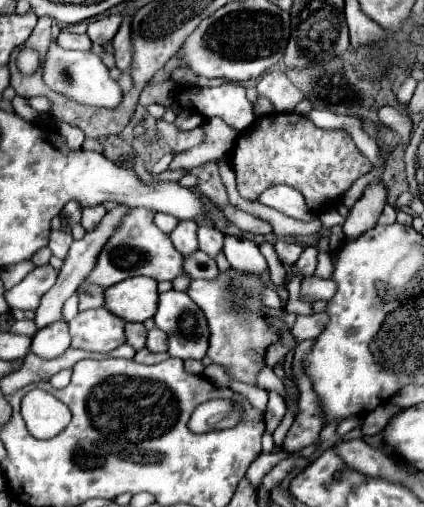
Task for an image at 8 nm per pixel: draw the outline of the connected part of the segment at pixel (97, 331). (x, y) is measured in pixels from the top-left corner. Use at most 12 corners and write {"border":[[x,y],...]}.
{"border":[[106,308],[78,312],[72,346],[108,354],[126,342],[126,322]]}

